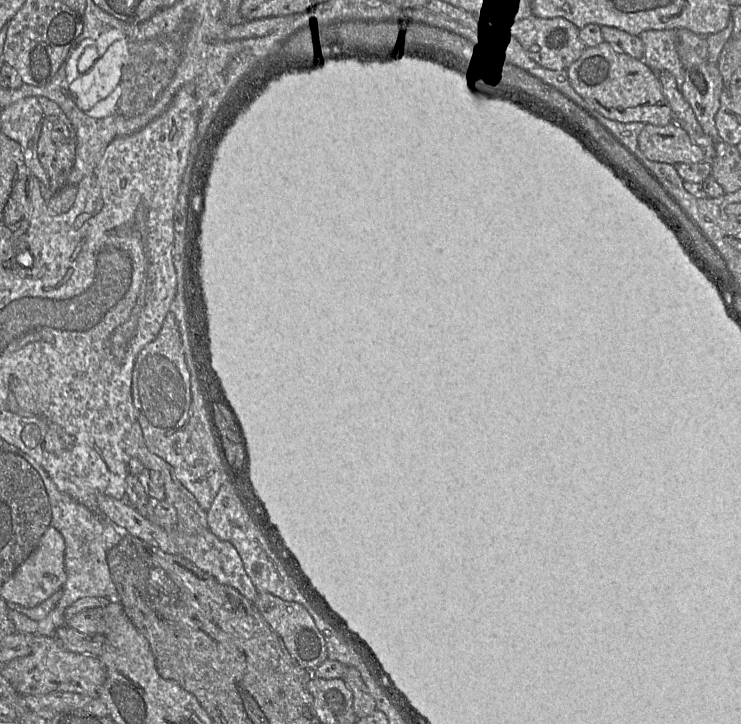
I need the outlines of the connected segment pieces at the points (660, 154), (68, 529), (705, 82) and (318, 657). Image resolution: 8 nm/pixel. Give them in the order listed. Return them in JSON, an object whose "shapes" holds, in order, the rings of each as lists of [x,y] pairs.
{"shapes":[[[[673,121],[665,126],[646,124],[638,136],[638,145],[649,160],[656,162],[698,163],[705,159],[701,147]]],[[[24,452],[21,455],[42,478],[51,508],[50,526],[55,528],[65,541],[64,565],[67,578],[61,590],[34,608],[24,608],[11,602],[7,602],[7,606],[9,610],[14,610],[36,621],[38,635],[54,637],[56,630],[65,625],[65,610],[77,600],[106,597],[111,601],[117,601],[117,591],[107,564],[107,553],[119,543],[123,532],[100,514],[92,512],[68,494],[59,491],[45,470],[33,458]]],[[[683,28],[676,29],[676,34],[677,52],[685,73],[681,93],[693,109],[703,131],[713,140],[718,141],[715,116],[720,108],[720,96],[725,87],[718,64],[708,61],[708,44],[705,36],[697,35]]],[[[261,592],[257,594],[253,604],[270,628],[281,638],[290,656],[299,666],[313,671],[328,659],[325,640],[317,629],[312,616],[303,606]]]]}

